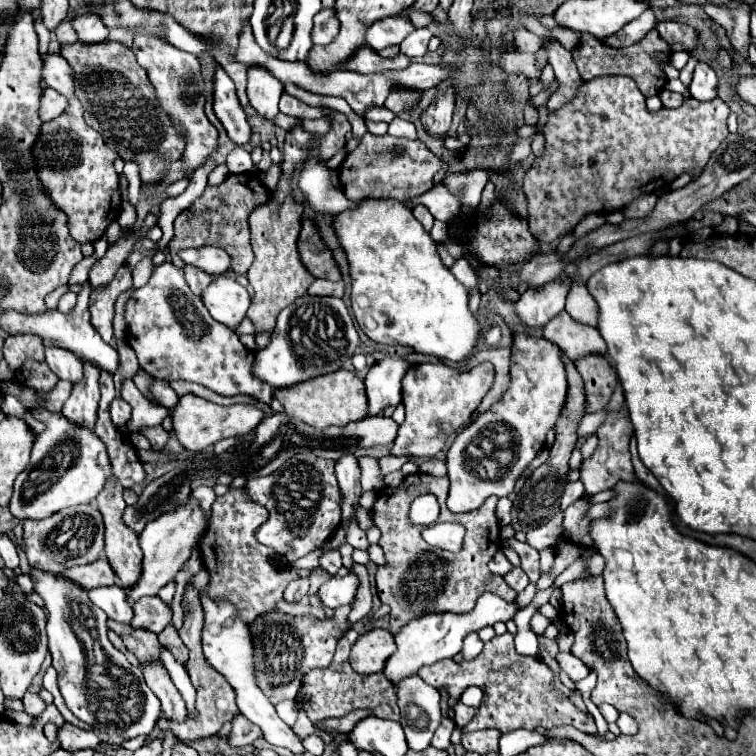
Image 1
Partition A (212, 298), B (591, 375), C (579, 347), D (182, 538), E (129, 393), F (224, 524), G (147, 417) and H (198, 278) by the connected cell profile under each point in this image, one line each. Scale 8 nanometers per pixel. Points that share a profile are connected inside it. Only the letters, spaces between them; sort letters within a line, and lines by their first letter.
A
B
C
D
E G
F
H

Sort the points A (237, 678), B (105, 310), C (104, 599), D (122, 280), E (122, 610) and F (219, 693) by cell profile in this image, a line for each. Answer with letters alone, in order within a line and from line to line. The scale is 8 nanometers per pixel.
A
B D
C E
F

